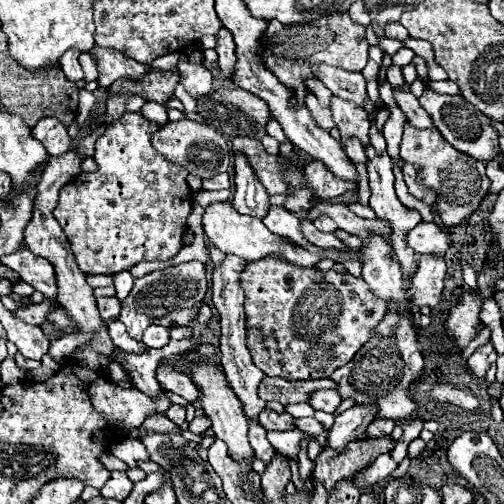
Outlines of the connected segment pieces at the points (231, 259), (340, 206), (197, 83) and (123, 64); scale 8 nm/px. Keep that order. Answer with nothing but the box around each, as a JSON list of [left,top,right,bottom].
[[212,255,266,419],[308,201,390,243],[178,61,212,99],[90,47,148,89]]

